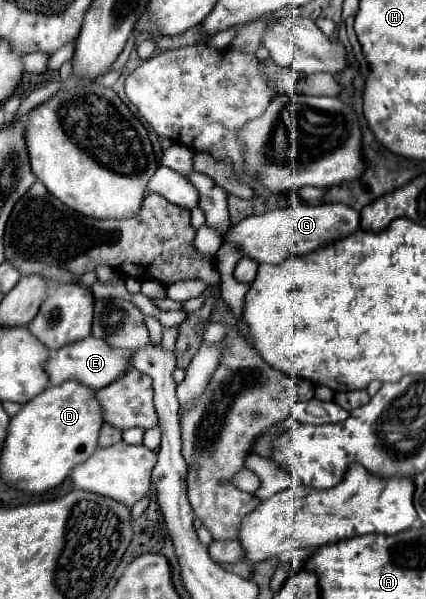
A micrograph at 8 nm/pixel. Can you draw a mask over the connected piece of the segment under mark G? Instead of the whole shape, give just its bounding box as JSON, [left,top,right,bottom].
[225,203,359,265]

